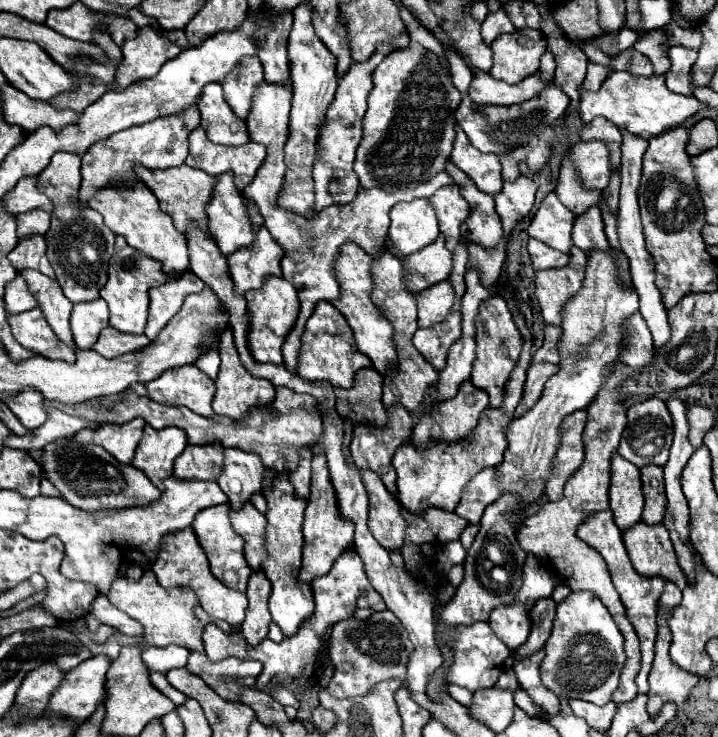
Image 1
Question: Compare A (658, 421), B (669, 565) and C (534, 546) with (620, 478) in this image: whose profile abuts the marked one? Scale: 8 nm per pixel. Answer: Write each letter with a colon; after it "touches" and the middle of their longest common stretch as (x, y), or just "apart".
A: touches (628, 460)
B: touches (632, 526)
C: touches (610, 478)

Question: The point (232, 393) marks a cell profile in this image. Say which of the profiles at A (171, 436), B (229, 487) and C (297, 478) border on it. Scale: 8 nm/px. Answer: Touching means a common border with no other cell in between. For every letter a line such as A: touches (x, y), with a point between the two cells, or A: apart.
A: apart
B: apart
C: apart

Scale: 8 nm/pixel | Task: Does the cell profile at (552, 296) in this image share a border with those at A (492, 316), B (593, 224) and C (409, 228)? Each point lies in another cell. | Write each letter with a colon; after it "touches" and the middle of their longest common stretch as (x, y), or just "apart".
A: apart
B: touches (580, 248)
C: apart

